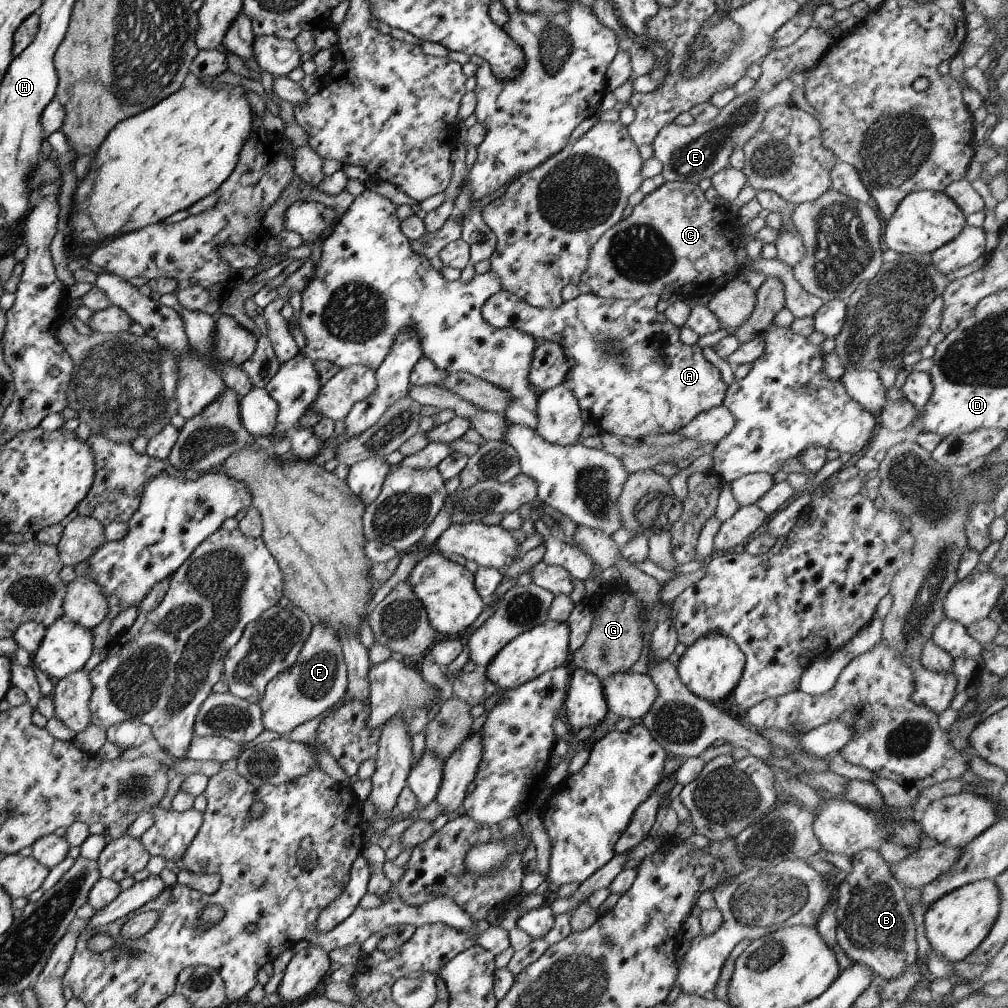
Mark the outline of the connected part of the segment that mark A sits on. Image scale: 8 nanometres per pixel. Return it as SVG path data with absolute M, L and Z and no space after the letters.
M500 289L499 292L492 294L483 303L480 308L483 320L491 325L493 328L514 328L517 331L525 332L538 341L554 341L561 347L563 358L572 360L572 366L568 368L563 384L571 391L571 394L577 399L579 408L585 415L586 420L591 421L595 427L604 433L614 434L615 436L628 437L639 442L643 437L651 434L668 434L677 432L679 428L691 422L700 412L709 410L722 404L723 397L726 393L727 384L721 380L721 375L717 367L713 366L709 361L705 360L701 354L701 347L696 344L686 345L679 341L680 327L671 324L663 313L655 310L655 303L658 298L655 295L645 295L639 300L617 299L617 298L603 298L593 293L579 294L573 300L562 302L555 308L537 308L528 305L524 300L521 300L515 294L509 294L506 290Z

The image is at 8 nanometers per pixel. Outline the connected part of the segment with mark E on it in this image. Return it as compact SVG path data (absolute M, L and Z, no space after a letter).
M788 80L775 84L769 92L761 92L753 86L744 94L734 96L725 106L719 109L719 114L711 122L690 125L663 126L650 144L653 148L652 156L662 164L661 176L665 181L691 182L696 184L703 178L711 178L713 174L728 167L729 154L735 148L743 148L753 134L757 132L762 123L763 116L773 106L790 102L790 97L795 85Z

